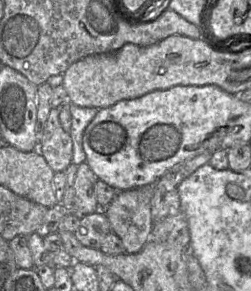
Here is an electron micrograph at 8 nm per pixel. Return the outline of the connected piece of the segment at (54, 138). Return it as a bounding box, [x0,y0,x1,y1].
[41,108,73,172]

